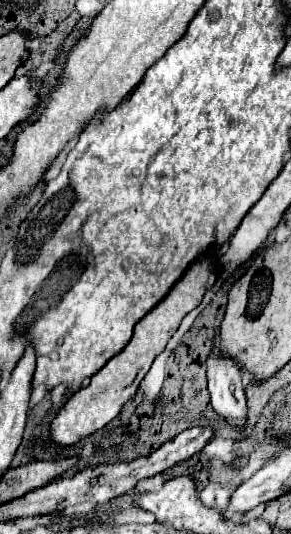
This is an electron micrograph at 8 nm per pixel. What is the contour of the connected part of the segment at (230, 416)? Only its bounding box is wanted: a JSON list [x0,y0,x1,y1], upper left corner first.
[207,354,247,430]

